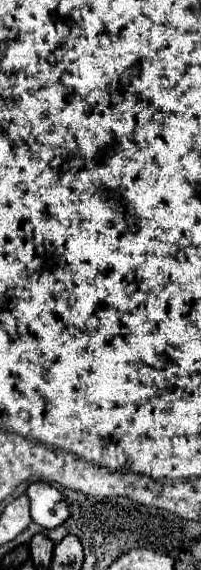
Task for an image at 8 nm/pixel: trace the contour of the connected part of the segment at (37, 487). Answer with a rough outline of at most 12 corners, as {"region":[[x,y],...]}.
{"region":[[47,482],[27,488],[31,518],[57,528],[69,518],[61,492]]}

